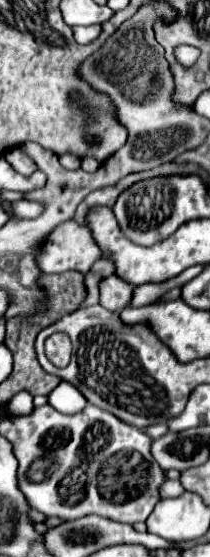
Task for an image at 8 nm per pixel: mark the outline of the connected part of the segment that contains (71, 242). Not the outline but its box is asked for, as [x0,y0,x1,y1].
[35,221,99,273]

